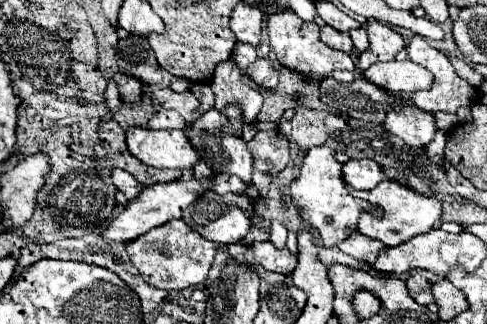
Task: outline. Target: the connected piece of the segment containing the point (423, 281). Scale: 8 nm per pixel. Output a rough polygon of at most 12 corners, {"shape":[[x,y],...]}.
{"shape":[[412,273],[408,293],[420,305],[434,301],[430,281]]}

